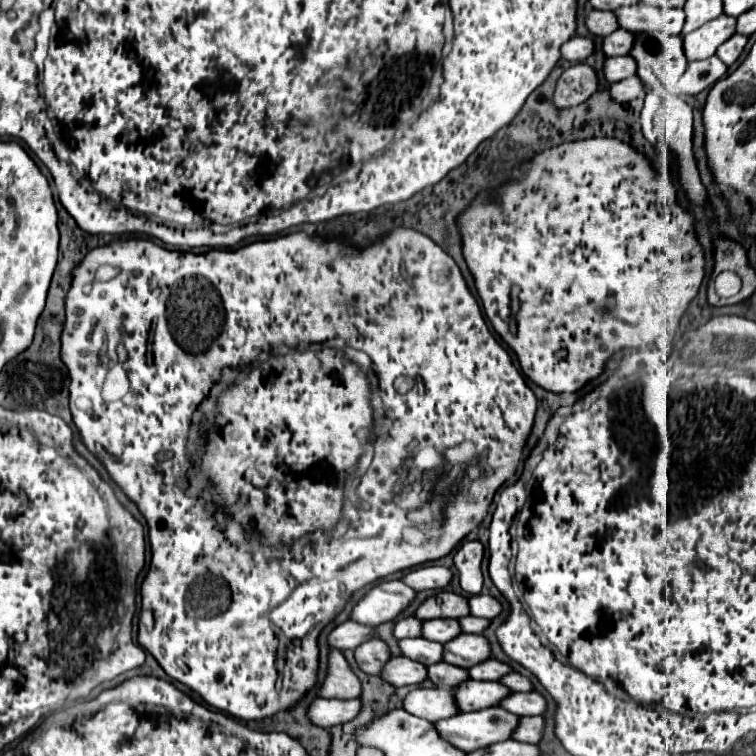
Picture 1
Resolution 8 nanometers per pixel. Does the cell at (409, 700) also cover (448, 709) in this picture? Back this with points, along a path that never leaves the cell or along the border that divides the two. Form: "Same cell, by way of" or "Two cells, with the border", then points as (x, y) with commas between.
Same cell, by way of (429, 706)

